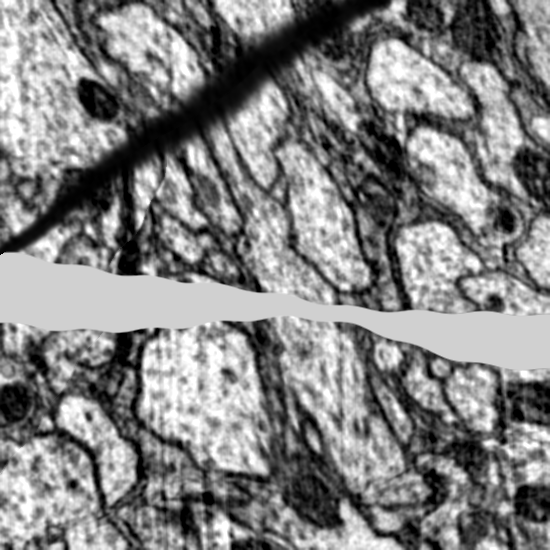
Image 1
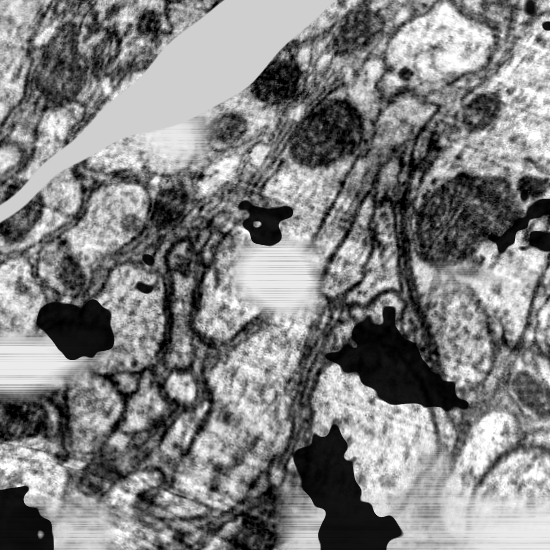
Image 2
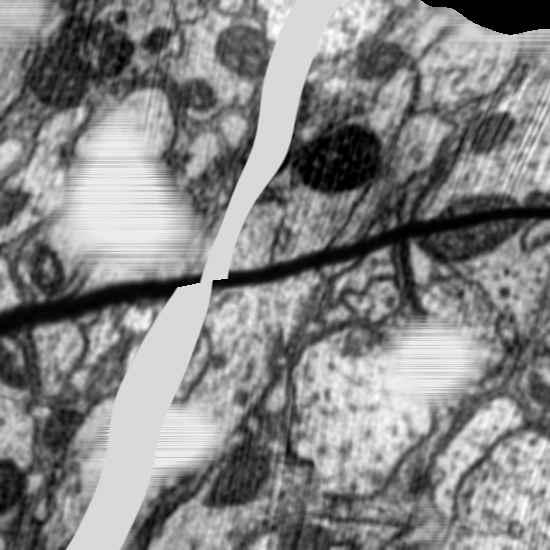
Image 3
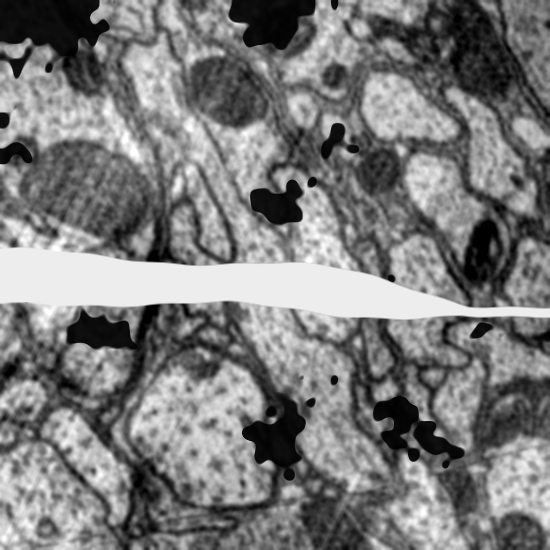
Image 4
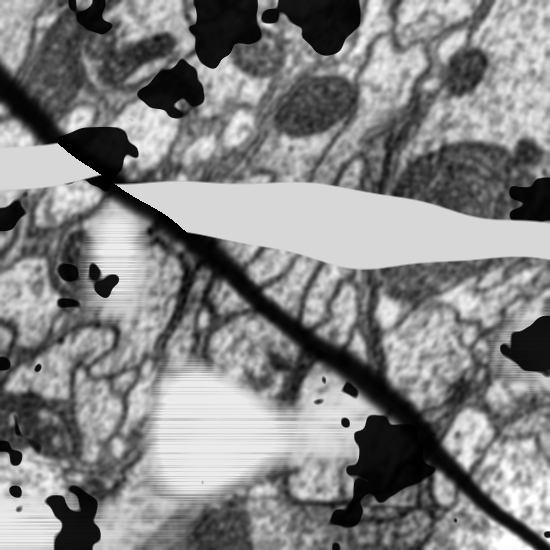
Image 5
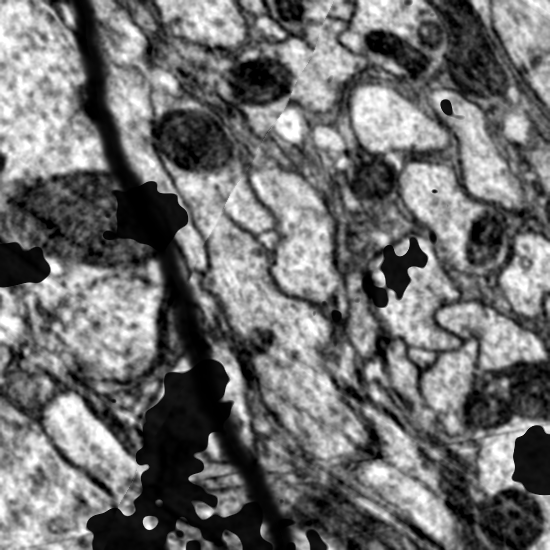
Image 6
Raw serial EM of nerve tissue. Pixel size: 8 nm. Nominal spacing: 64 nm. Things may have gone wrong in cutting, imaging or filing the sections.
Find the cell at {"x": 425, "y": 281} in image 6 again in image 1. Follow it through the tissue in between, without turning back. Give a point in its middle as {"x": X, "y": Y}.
{"x": 432, "y": 259}

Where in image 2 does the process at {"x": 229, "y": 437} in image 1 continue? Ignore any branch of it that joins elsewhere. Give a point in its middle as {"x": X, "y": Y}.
{"x": 368, "y": 441}

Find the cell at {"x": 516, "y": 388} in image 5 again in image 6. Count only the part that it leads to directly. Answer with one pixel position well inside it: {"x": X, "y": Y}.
{"x": 46, "y": 384}

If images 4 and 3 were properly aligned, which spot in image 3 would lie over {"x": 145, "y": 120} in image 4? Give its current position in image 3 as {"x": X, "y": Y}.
{"x": 426, "y": 180}

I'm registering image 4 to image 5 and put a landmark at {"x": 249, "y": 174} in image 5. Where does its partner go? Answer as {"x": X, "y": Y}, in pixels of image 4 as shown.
{"x": 285, "y": 161}

